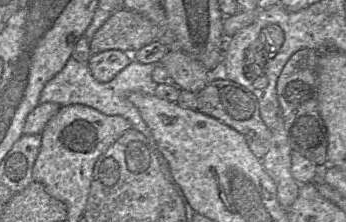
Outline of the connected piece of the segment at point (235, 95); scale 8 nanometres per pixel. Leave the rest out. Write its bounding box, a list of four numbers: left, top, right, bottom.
[197,75,272,159]

